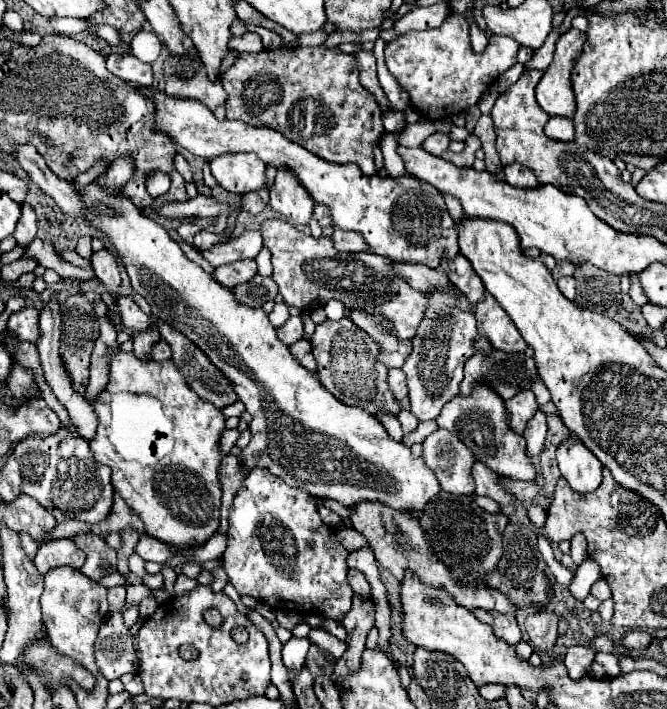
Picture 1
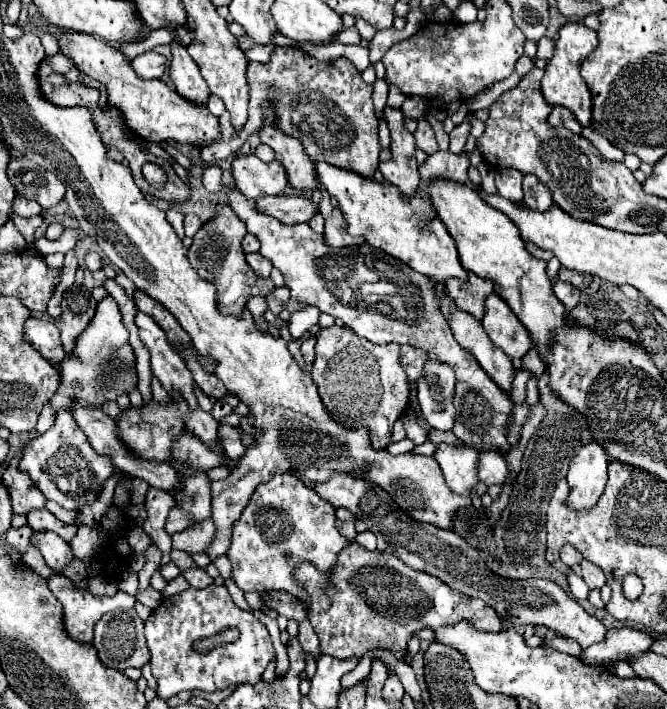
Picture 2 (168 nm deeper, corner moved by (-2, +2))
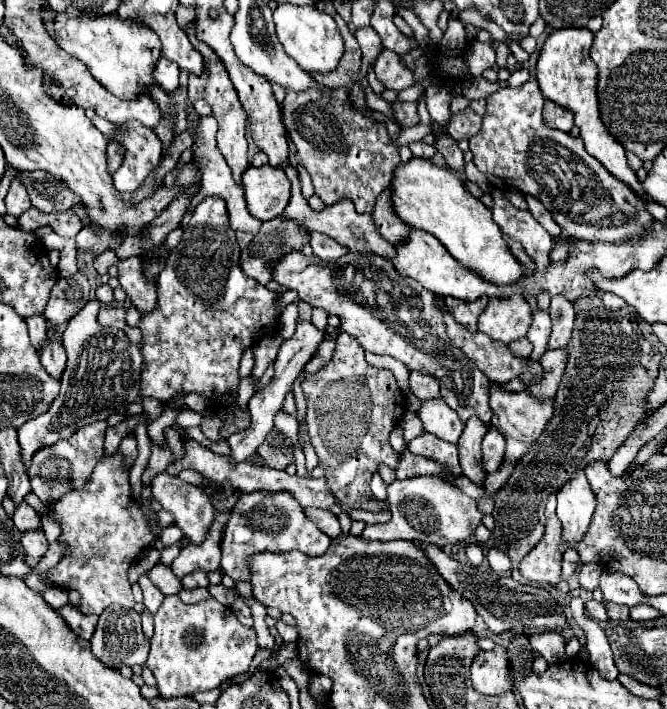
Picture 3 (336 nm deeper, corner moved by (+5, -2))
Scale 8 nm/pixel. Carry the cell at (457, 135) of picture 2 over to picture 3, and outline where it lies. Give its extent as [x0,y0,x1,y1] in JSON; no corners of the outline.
[435,134,465,180]

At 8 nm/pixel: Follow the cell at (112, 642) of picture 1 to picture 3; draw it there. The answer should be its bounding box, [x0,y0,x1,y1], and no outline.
[91,606,149,670]

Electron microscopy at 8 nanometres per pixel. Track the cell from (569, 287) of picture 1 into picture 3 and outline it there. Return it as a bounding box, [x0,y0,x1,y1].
[549,296,573,348]

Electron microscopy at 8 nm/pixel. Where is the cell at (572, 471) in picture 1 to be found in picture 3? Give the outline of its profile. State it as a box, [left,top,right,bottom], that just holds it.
[557,468,597,542]

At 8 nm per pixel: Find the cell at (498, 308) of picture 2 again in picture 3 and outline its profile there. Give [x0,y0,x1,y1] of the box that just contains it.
[477,296,531,346]

